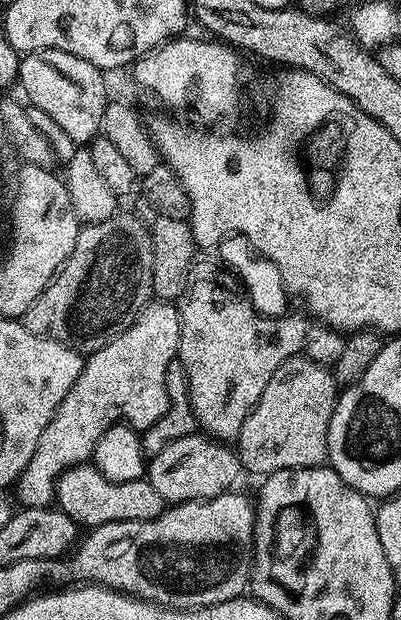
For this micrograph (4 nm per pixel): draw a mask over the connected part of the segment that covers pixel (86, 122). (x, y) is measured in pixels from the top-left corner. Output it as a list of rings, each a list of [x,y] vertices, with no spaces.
[[[38,49],[20,56],[17,85],[18,88],[23,88],[24,95],[28,97],[26,100],[30,104],[41,107],[45,115],[50,115],[69,134],[69,139],[77,143],[89,143],[94,137],[100,136],[101,115],[105,115],[105,107],[109,100],[107,81],[103,77],[106,77],[104,70],[93,67],[93,63],[77,55],[69,55],[69,51]]]

